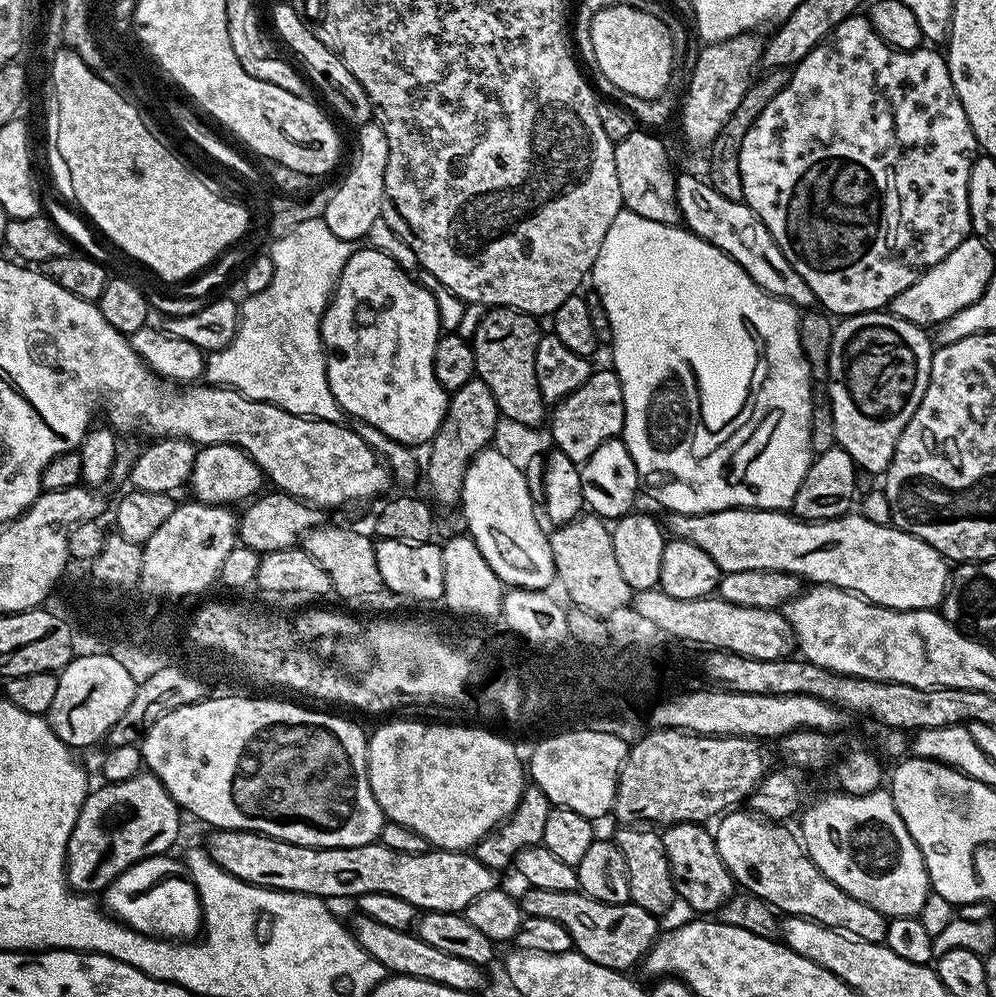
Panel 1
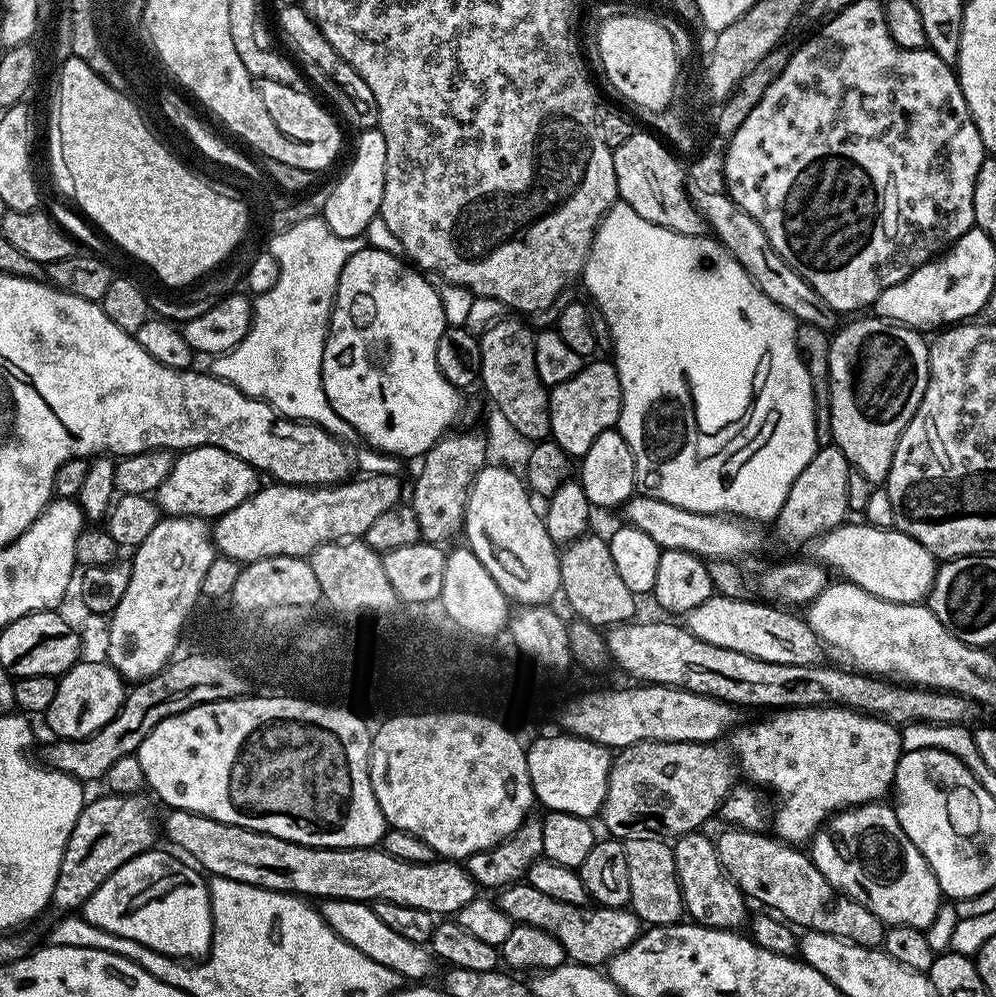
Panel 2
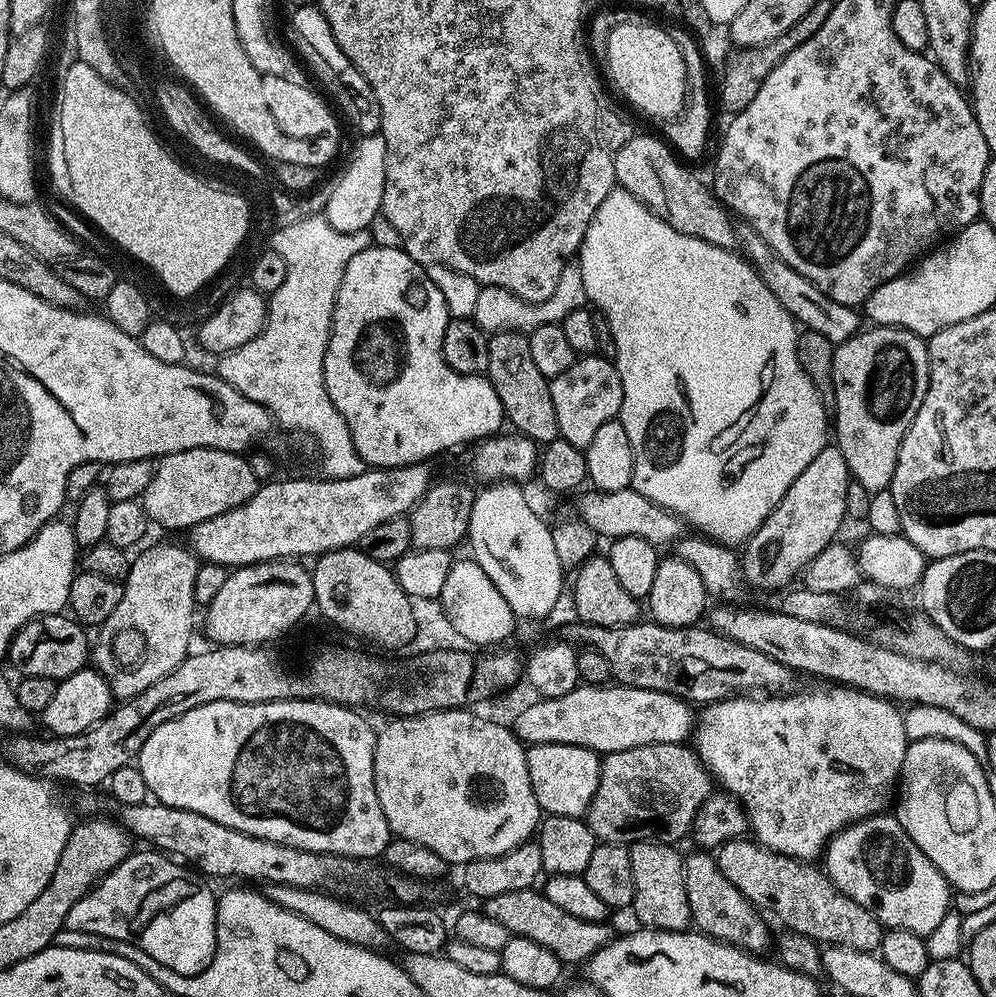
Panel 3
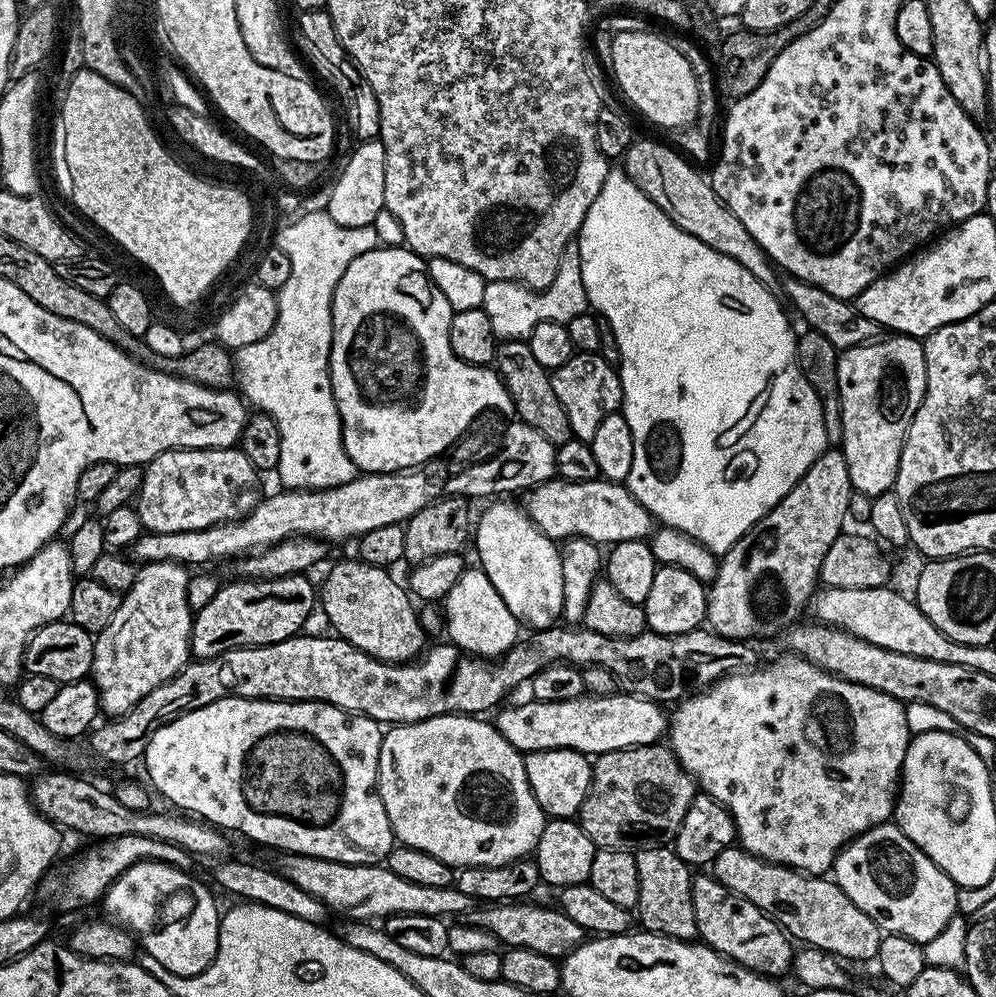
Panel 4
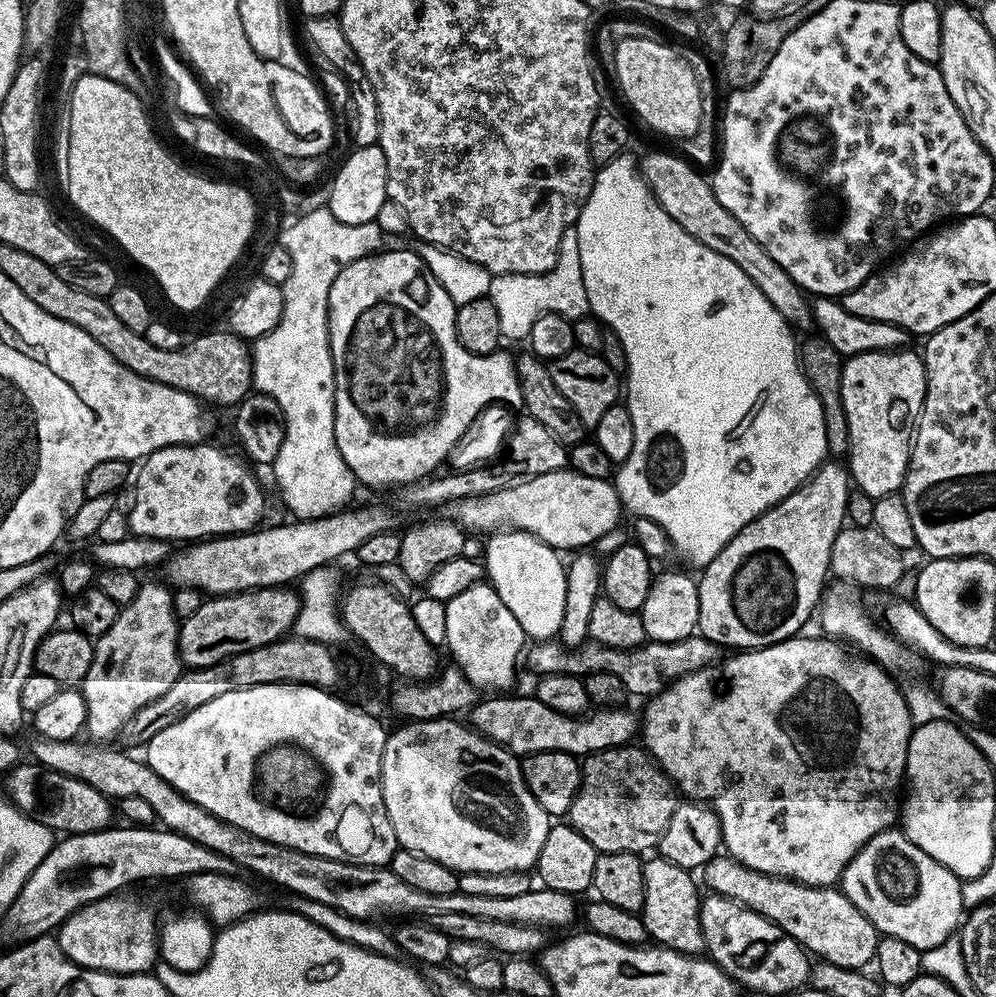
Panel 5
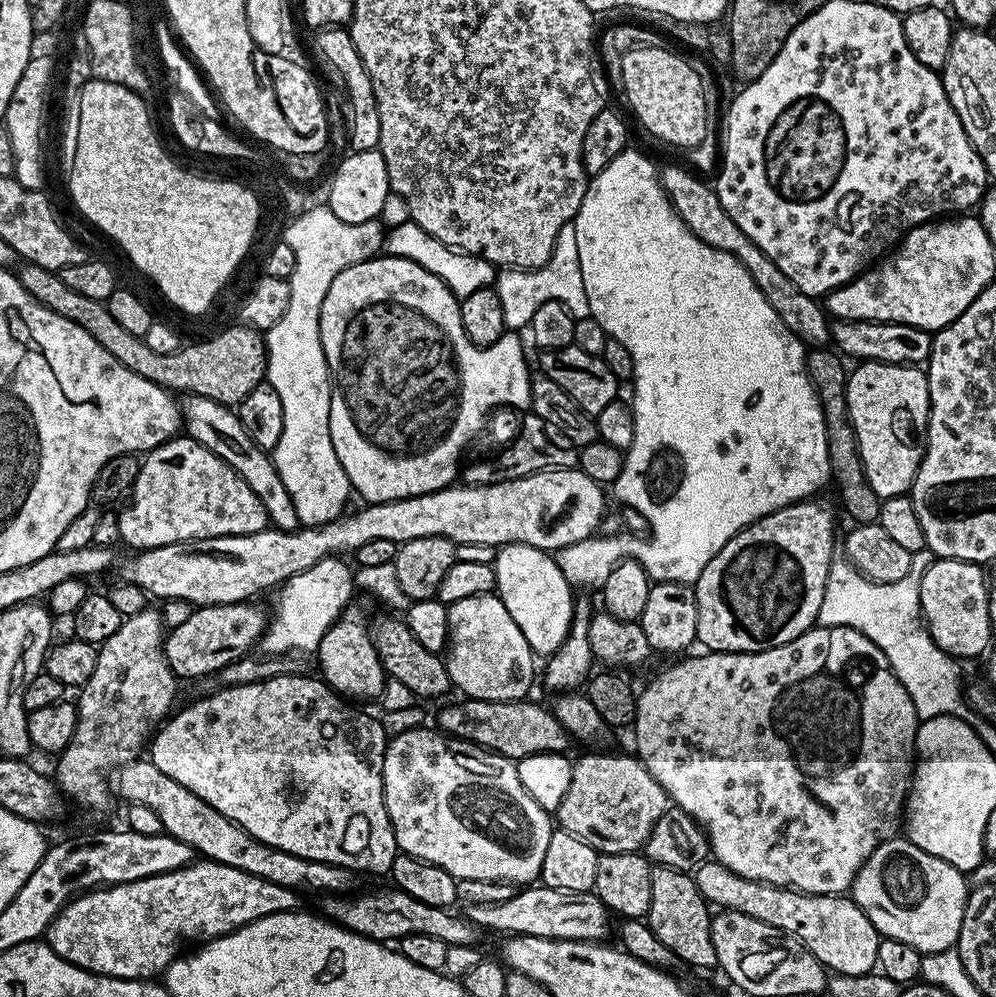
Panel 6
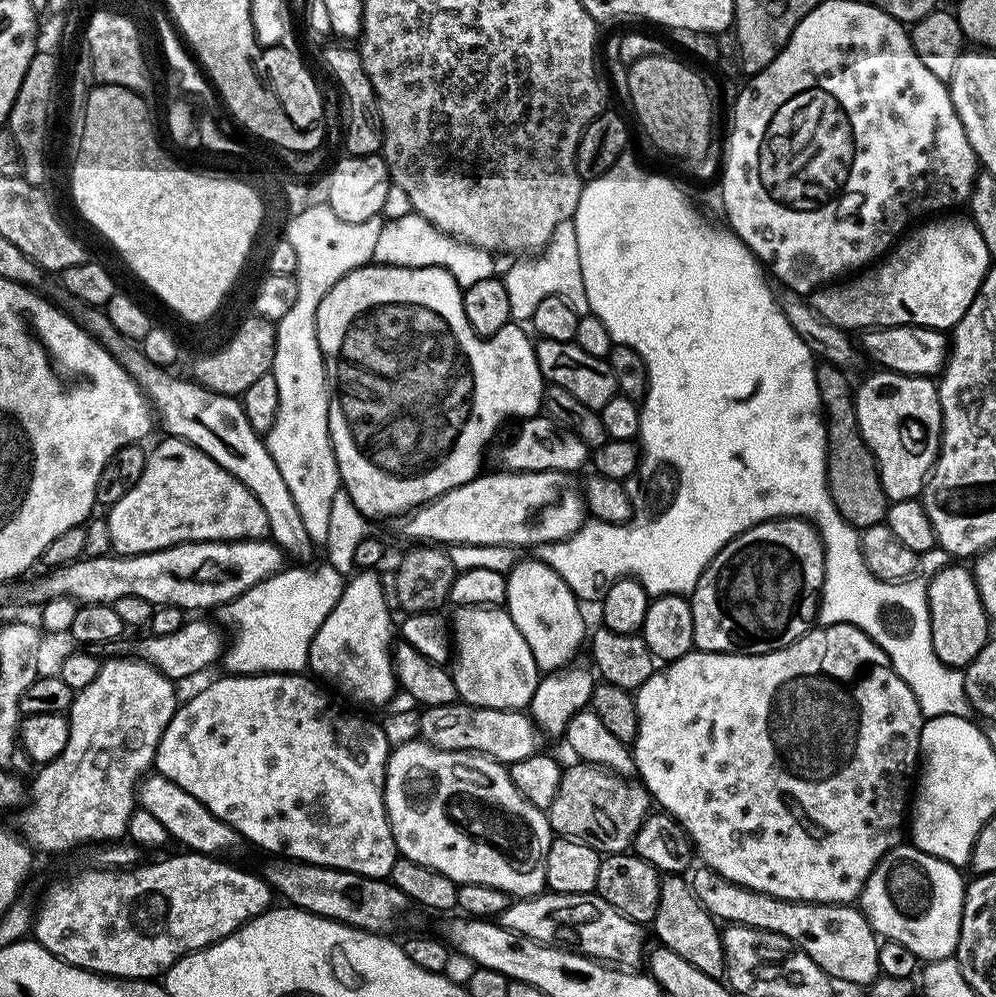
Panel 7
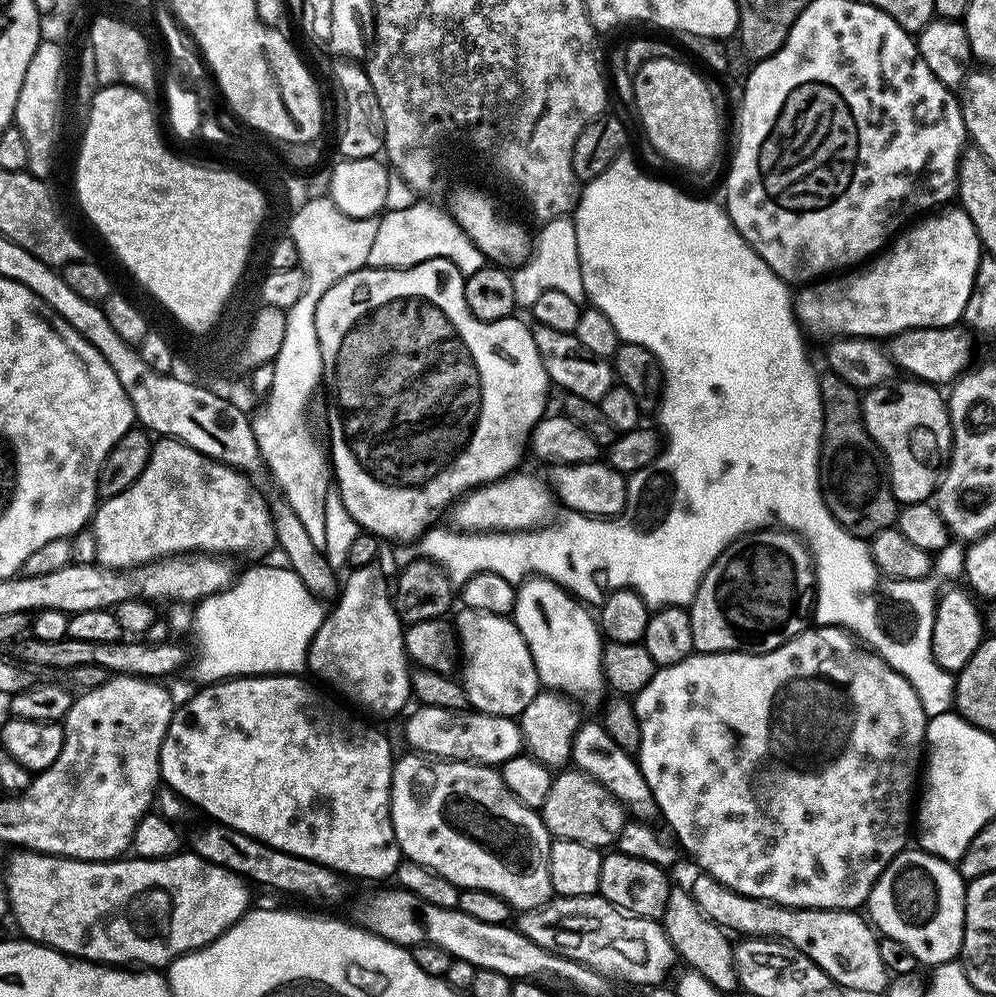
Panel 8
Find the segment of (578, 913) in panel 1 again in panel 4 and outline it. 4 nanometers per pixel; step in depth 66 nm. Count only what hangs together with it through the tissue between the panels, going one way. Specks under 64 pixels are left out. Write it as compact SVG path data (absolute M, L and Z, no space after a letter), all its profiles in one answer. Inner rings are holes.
M490 902L485 906L476 906L463 913L463 923L490 930L505 949L525 948L535 950L537 954L546 954L553 958L568 956L579 944L584 943L586 934L578 922L566 918L559 907L547 908L544 904L532 902Z

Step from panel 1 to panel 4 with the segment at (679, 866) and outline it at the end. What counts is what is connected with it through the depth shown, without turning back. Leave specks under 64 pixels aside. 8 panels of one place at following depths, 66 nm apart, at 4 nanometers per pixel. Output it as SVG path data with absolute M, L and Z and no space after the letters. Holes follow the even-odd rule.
M711 874L697 875L692 882L694 898L694 922L696 935L708 947L713 948L735 964L754 970L763 976L781 978L793 971L794 944L787 932L770 919L754 902L746 902L738 894L726 890Z

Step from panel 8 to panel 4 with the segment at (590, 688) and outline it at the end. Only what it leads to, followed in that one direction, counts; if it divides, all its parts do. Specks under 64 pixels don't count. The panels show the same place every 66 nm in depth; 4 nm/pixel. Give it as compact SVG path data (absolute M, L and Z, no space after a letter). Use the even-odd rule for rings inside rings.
M492 502L474 524L474 544L476 540L476 552L480 555L479 567L489 576L495 590L506 606L510 608L510 614L521 625L529 624L529 629L539 630L553 627L561 619L564 611L564 599L562 598L562 562L560 561L560 549L557 541L551 540L528 517L523 507L512 504L500 504L504 502Z

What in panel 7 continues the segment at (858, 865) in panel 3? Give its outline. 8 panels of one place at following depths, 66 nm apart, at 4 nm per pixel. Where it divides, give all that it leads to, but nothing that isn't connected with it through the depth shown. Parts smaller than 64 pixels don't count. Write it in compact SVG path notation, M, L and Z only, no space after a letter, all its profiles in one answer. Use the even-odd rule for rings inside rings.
M901 842L876 863L858 904L877 937L902 942L906 950L924 962L946 960L955 957L956 948L961 947L966 880L960 877L960 872L957 865Z

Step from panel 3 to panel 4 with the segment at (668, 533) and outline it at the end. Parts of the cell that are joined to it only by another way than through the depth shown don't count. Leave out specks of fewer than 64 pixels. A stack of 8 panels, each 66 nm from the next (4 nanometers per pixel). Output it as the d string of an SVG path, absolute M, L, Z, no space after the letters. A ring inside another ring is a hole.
M561 478L547 480L537 488L527 493L528 501L522 504L528 517L536 523L542 534L549 536L551 540L563 542L572 536L581 536L587 540L593 540L601 546L621 544L622 541L645 539L651 535L654 528L654 517L648 510L647 505L640 499L635 498L626 488L627 485L615 480L597 478L588 481L570 481Z

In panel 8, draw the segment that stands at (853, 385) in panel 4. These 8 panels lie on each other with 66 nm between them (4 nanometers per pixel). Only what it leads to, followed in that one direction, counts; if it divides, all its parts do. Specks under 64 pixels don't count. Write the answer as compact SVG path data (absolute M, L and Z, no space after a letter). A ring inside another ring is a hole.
M900 378L891 384L867 389L864 402L864 425L883 452L886 471L892 482L892 493L901 505L928 500L940 484L940 477L952 455L952 423L948 417L946 396L937 385L925 384L915 378Z

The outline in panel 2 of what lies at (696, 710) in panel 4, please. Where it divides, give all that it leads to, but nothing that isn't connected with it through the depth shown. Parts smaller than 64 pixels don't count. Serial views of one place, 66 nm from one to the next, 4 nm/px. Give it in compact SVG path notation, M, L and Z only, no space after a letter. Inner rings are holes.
M831 706L776 710L769 716L772 716L769 720L760 720L745 728L737 727L734 737L736 748L740 751L738 768L744 771L748 779L745 781L767 790L774 797L770 828L784 843L807 845L829 816L843 812L845 808L858 808L862 804L883 801L887 792L889 795L896 779L896 764L902 755L897 725L888 724L876 716L866 716L863 712Z

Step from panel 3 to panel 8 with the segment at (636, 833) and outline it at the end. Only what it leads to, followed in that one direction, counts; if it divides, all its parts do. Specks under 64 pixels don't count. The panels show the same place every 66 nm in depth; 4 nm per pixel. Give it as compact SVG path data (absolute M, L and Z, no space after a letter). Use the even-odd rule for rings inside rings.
M560 770L553 777L550 794L538 809L546 830L557 840L582 842L582 846L608 850L613 847L626 819L626 809L602 782L579 770Z

